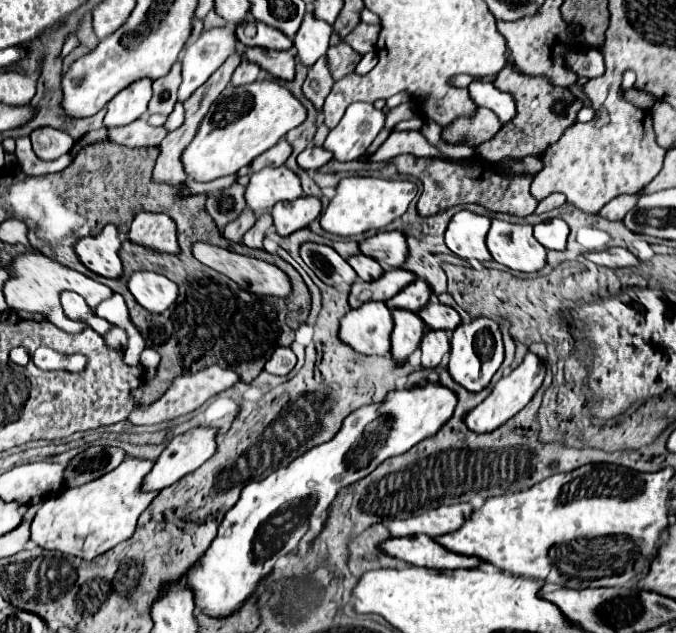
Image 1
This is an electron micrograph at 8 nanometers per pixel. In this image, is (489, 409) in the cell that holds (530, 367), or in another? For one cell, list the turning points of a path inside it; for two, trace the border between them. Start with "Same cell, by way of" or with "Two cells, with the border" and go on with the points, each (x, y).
Same cell, by way of (511, 392)

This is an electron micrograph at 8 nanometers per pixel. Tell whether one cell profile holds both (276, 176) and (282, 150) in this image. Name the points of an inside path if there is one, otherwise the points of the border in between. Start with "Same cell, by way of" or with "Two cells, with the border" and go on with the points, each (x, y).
Two cells, with the border (253, 173), (258, 173), (259, 171), (262, 171), (266, 168), (280, 167), (281, 165), (285, 164)

